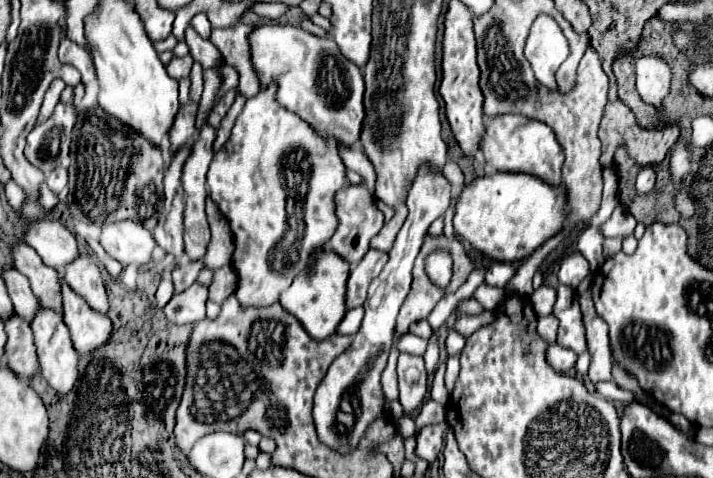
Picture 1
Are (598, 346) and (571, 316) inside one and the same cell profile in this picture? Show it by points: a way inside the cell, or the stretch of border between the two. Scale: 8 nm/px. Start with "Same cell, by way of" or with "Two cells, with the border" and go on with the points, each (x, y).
Two cells, with the border (576, 289), (580, 300), (582, 321), (586, 328), (588, 351)

